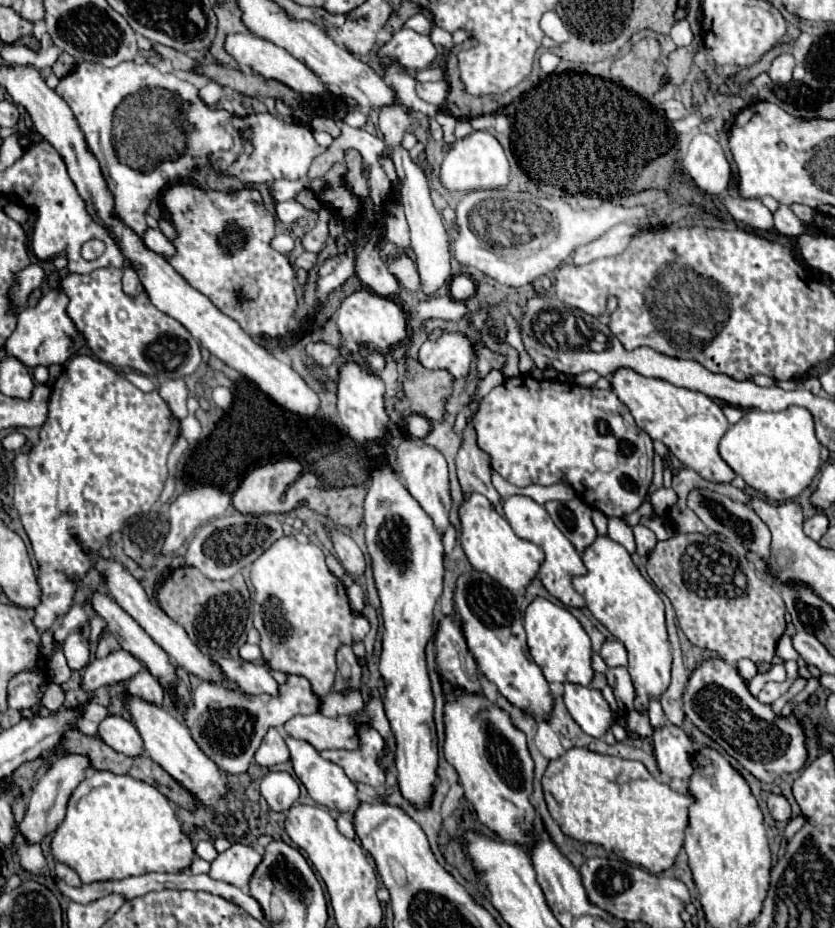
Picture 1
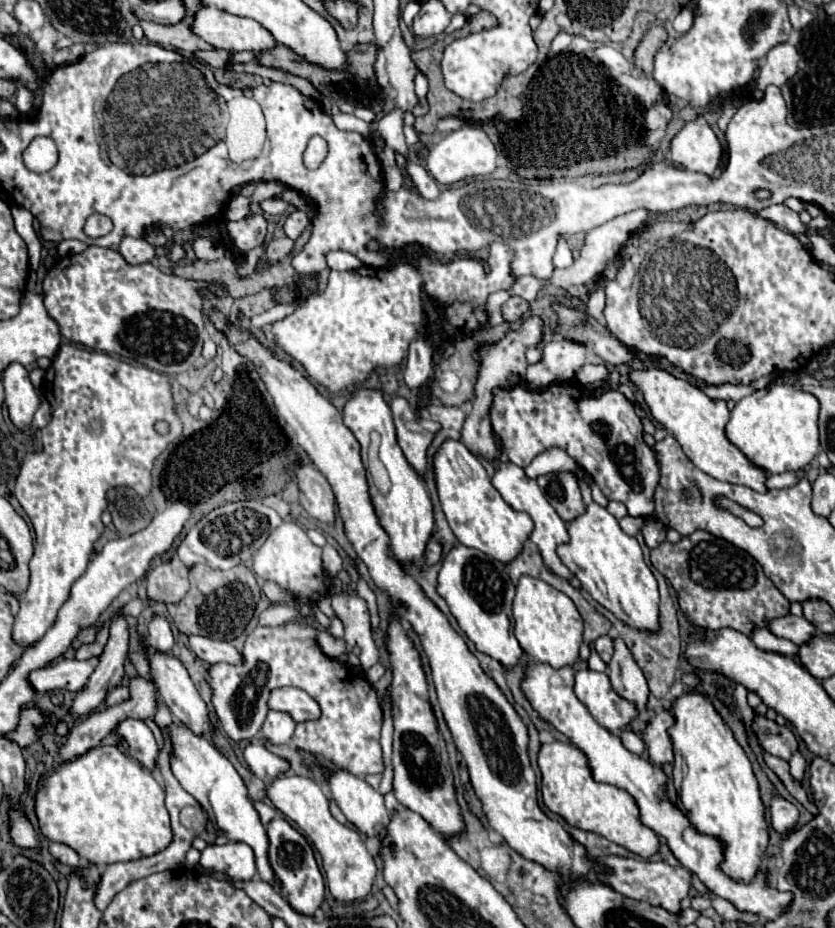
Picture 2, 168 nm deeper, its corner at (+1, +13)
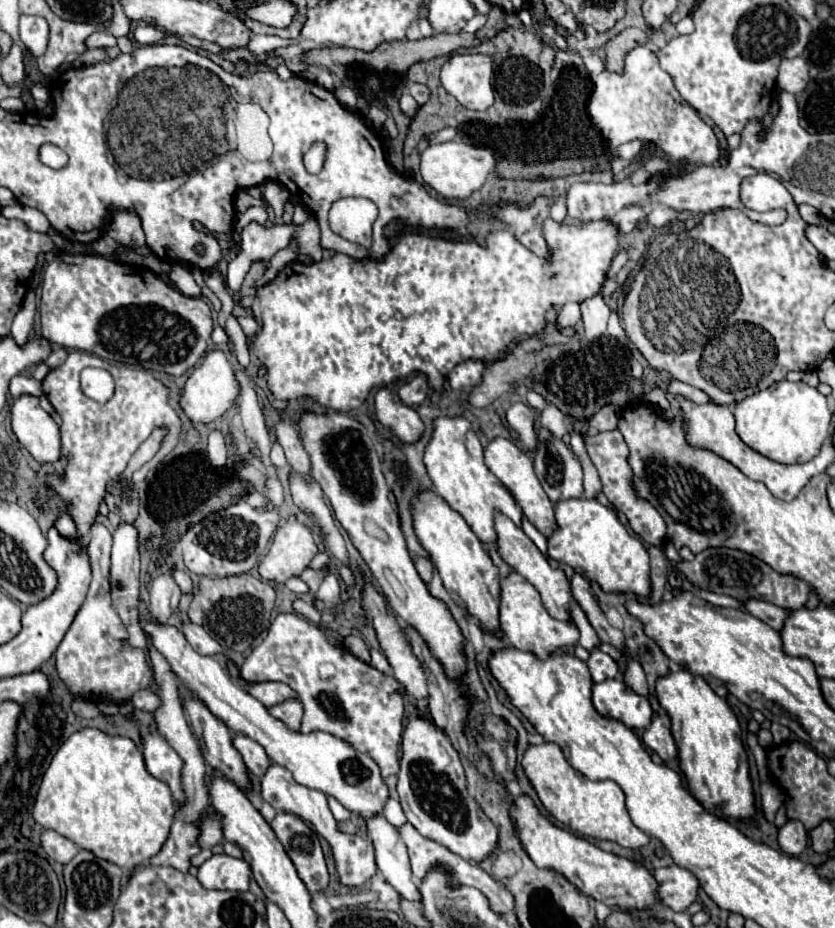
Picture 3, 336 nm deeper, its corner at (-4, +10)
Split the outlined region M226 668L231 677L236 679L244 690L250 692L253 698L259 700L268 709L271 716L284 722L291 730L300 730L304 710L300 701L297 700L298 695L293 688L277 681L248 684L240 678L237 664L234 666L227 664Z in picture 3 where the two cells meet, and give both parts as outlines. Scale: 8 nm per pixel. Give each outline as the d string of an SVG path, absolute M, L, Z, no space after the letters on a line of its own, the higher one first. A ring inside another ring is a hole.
M237 664L233 666L226 666L228 673L230 673L231 677L236 679L241 686L243 686L244 690L251 693L253 698L256 698L265 706L265 708L271 708L271 706L275 706L275 704L281 704L283 702L288 701L296 701L298 699L297 692L293 690L293 688L287 686L287 684L283 684L283 682L266 682L259 684L248 684L248 682L244 682L242 678L239 676L239 669Z
M288 701L281 704L275 704L268 708L269 714L275 717L277 720L284 722L291 730L299 731L302 718L303 718L303 707L300 701Z

